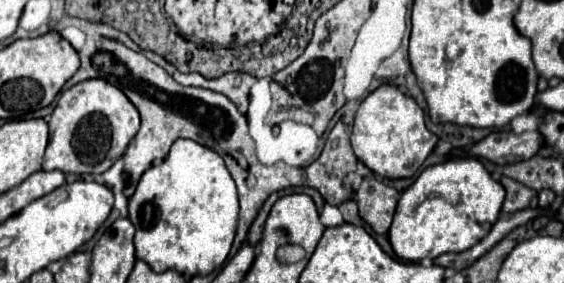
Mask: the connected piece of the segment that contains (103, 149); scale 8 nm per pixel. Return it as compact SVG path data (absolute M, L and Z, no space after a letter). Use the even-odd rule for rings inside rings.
M91 78L65 90L49 120L49 146L43 170L61 170L65 174L103 174L125 152L139 130L139 110L113 84Z

